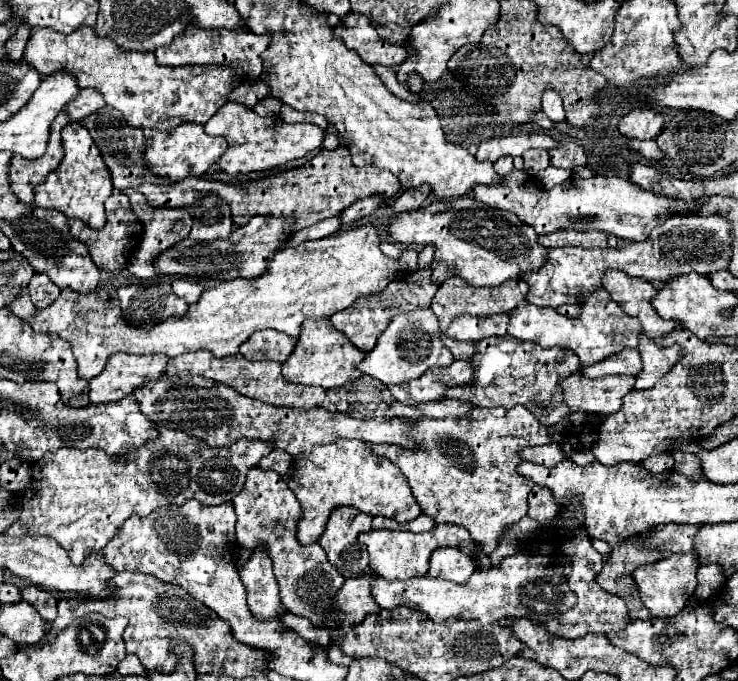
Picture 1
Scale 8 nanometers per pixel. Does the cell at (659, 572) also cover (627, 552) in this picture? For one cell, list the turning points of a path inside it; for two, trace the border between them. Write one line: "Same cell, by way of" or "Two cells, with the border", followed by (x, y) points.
Two cells, with the border (652, 615), (649, 609), (641, 602), (639, 590), (635, 586), (632, 575), (639, 566), (658, 562), (664, 555)

